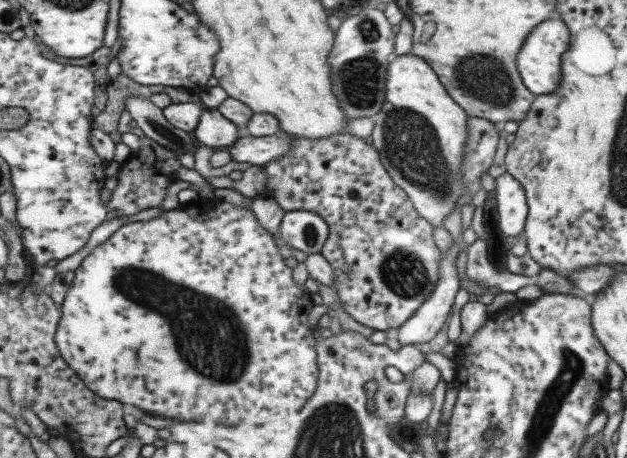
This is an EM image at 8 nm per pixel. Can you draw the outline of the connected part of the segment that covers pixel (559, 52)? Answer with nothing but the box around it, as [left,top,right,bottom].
[516,19,570,95]

